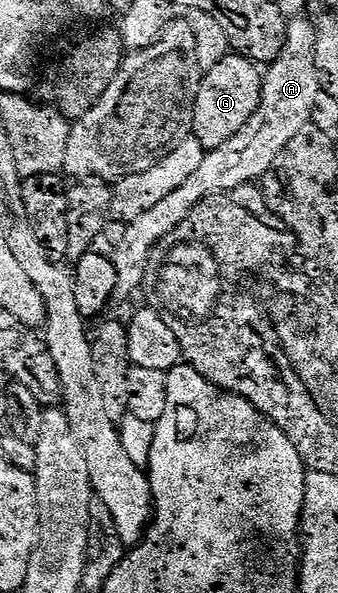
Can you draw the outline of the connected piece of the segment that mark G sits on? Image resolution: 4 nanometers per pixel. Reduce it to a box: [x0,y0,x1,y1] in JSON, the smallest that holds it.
[192,56,264,151]

